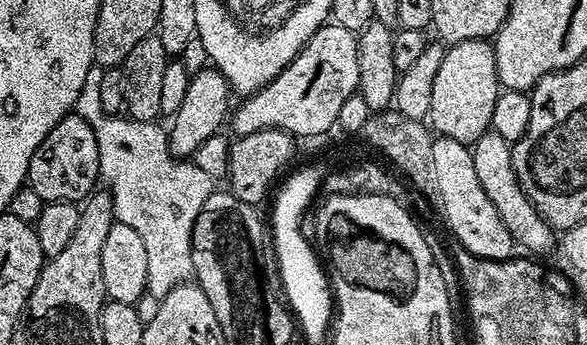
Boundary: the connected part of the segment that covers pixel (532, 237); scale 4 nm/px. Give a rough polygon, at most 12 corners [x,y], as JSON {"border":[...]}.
{"border":[[493,131],[471,149],[473,171],[522,248],[543,255],[557,233],[525,195],[512,142]]}

